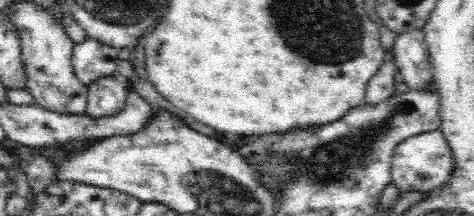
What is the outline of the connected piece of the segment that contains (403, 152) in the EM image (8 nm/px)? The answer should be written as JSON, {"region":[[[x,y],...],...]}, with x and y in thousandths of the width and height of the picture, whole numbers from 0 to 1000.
{"region":[[[924,597],[848,653],[831,699],[823,792],[825,847],[835,861],[842,898],[909,889],[937,861],[954,806],[954,718],[935,620]]]}

